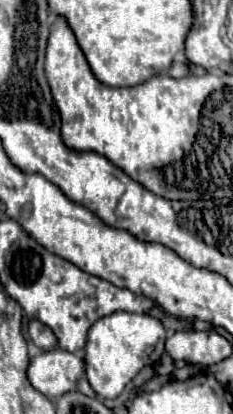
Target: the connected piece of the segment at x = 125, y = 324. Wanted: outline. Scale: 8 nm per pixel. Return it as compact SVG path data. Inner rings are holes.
M114 312L100 318L88 332L86 340L86 378L100 398L118 398L126 384L152 360L156 364L162 356L166 330L158 318L148 314Z

